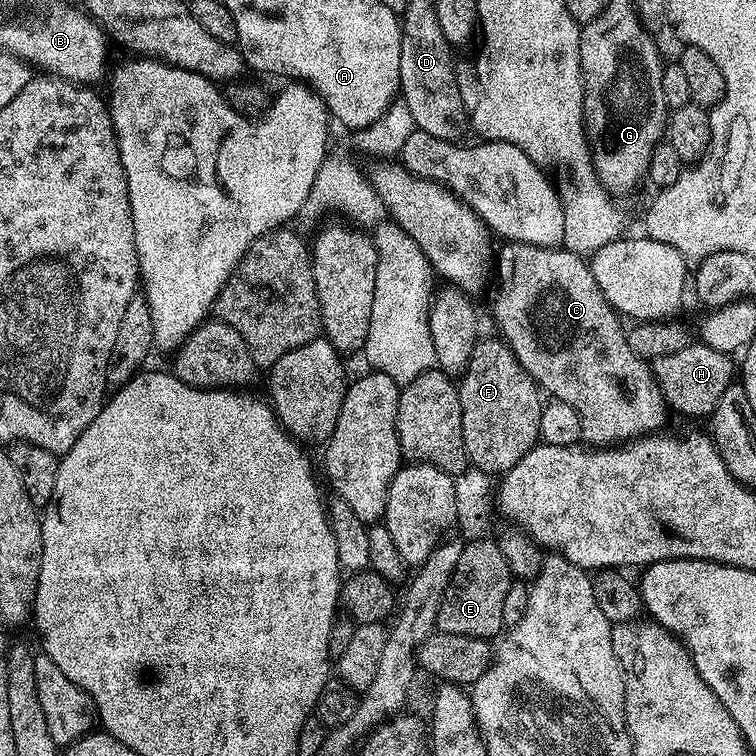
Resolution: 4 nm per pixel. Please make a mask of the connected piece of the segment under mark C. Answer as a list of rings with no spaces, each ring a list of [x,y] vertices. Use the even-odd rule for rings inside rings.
[[[508,242],[503,246],[500,265],[494,268],[495,275],[496,272],[500,275],[500,285],[492,300],[492,316],[500,327],[499,335],[535,384],[540,385],[551,399],[566,402],[566,406],[578,410],[583,443],[616,446],[638,436],[659,433],[666,413],[664,396],[652,376],[649,361],[642,360],[630,350],[625,325],[620,325],[622,316],[599,289],[589,261],[563,246],[543,248],[519,242]]]

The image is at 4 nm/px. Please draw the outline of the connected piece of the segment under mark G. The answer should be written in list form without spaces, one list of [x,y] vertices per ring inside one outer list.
[[[609,3],[604,12],[590,23],[583,25],[580,29],[580,65],[584,74],[584,121],[587,131],[590,133],[590,143],[592,146],[592,160],[596,163],[596,173],[600,175],[601,182],[605,188],[614,194],[626,192],[634,187],[639,180],[643,181],[648,175],[650,166],[650,154],[654,146],[660,144],[666,136],[666,125],[670,115],[670,109],[666,102],[666,97],[662,95],[662,74],[664,73],[665,61],[660,60],[660,52],[656,49],[654,41],[648,38],[649,33],[640,25],[640,20],[636,17],[636,10],[631,3],[616,4]]]

